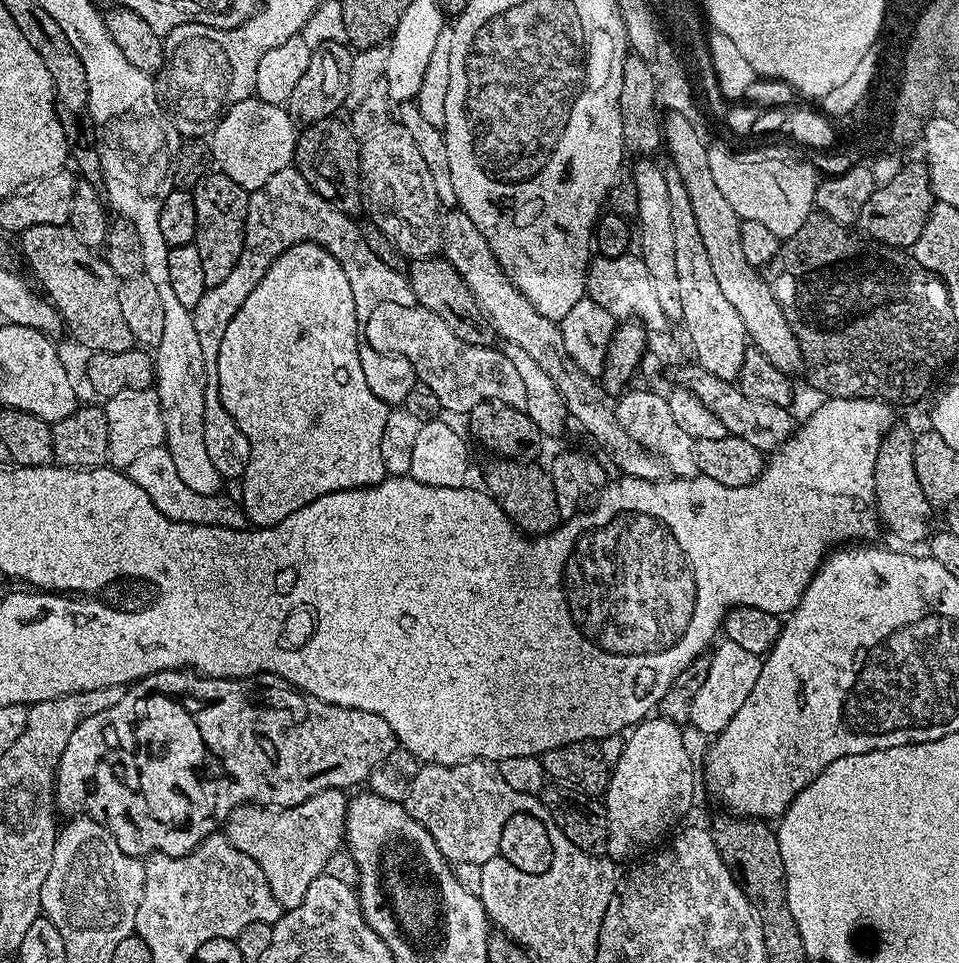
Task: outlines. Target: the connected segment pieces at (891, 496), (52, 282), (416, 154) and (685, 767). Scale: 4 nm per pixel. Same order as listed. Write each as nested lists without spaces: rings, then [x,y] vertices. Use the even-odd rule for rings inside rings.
[[[893,426],[885,431],[874,462],[874,490],[876,510],[883,527],[885,524],[898,539],[908,544],[916,544],[924,535],[924,539],[929,535],[928,523],[934,510],[918,484],[918,474],[914,470],[914,432],[910,429]]]
[[[69,223],[30,226],[25,232],[19,233],[18,248],[23,259],[24,256],[28,259],[28,264],[36,275],[35,283],[42,289],[43,295],[55,305],[60,312],[66,332],[68,328],[69,334],[78,343],[85,344],[92,352],[125,352],[133,348],[134,341],[130,334],[130,326],[126,326],[126,318],[122,318],[122,305],[118,303],[120,280],[117,279],[105,257],[97,249],[82,242]]]
[[[389,122],[374,134],[363,137],[360,145],[360,178],[366,201],[367,219],[394,242],[403,256],[412,260],[435,257],[442,248],[438,223],[442,207],[433,179],[417,143],[399,122]]]
[[[656,714],[641,720],[627,733],[622,754],[611,765],[608,787],[602,793],[608,823],[606,852],[613,861],[621,862],[635,852],[643,853],[647,844],[663,841],[691,810],[698,776],[692,773],[692,756],[680,732],[681,725]]]

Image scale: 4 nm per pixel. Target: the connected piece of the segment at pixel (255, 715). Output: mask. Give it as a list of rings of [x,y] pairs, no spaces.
[[[171,668],[137,680],[127,689],[122,702],[114,703],[110,709],[102,710],[101,713],[81,721],[71,735],[70,742],[57,764],[54,803],[63,815],[65,812],[65,817],[72,818],[85,811],[84,803],[87,802],[88,796],[92,796],[91,815],[99,818],[105,827],[111,830],[118,846],[122,846],[122,850],[131,856],[144,858],[157,852],[167,856],[188,856],[207,836],[213,835],[219,829],[216,828],[219,824],[221,827],[222,822],[227,821],[233,811],[241,806],[293,808],[314,798],[314,794],[322,794],[331,788],[349,790],[348,788],[353,787],[352,789],[355,789],[367,781],[374,766],[378,766],[378,762],[382,762],[382,758],[386,758],[386,754],[390,754],[397,746],[394,730],[386,721],[378,718],[378,714],[322,702],[298,688],[293,688],[281,676],[275,676],[269,672],[257,672],[255,676],[237,676],[227,680],[221,676],[201,676],[192,670]]]

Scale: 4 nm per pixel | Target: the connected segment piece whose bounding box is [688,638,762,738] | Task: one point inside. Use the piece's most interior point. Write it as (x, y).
(733, 670)

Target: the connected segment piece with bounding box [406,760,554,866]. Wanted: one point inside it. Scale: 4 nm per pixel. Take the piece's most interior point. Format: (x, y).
(463, 807)

